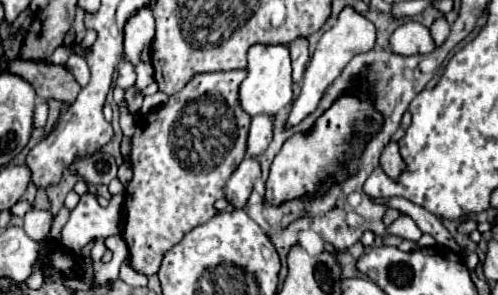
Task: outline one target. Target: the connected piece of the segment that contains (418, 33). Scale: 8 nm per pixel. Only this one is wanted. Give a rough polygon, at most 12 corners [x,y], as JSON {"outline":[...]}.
{"outline":[[406,22],[390,36],[402,56],[430,54],[436,46],[420,22]]}

